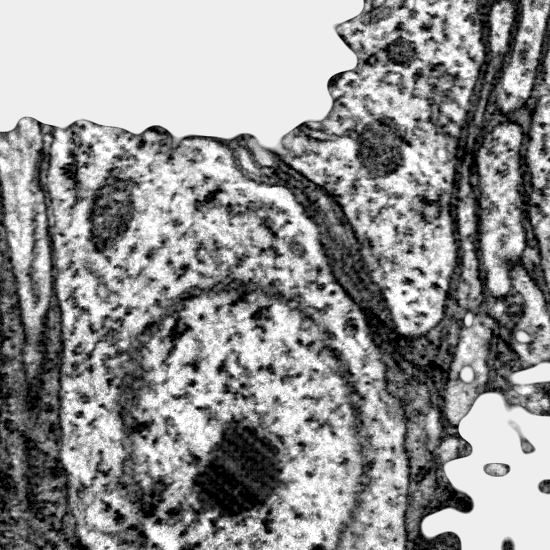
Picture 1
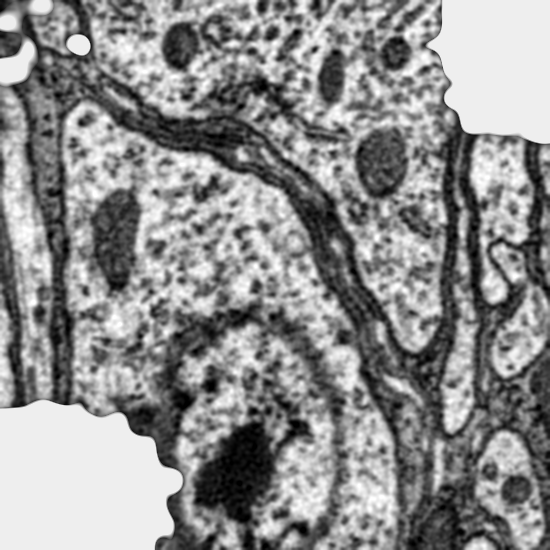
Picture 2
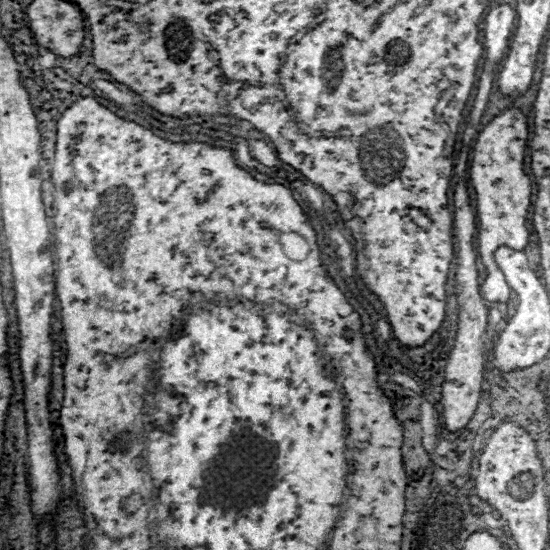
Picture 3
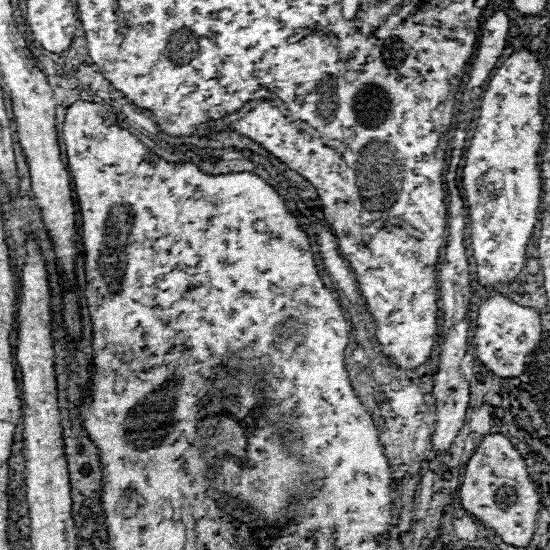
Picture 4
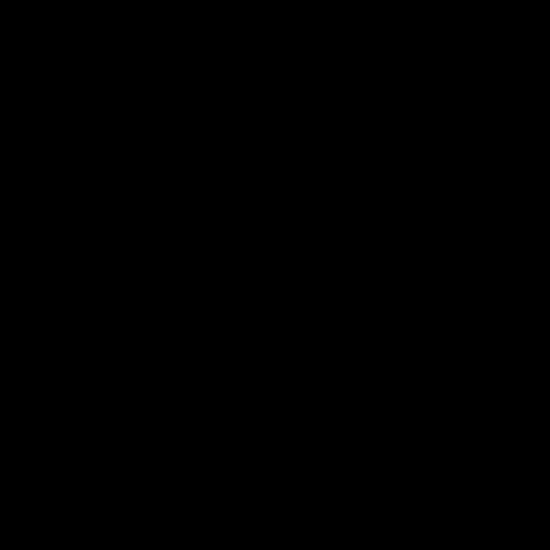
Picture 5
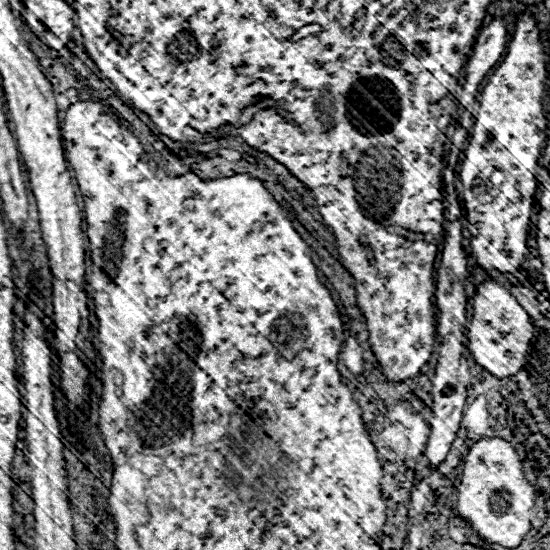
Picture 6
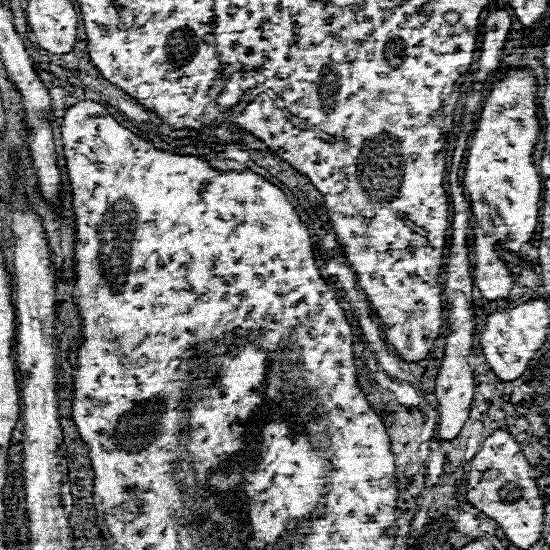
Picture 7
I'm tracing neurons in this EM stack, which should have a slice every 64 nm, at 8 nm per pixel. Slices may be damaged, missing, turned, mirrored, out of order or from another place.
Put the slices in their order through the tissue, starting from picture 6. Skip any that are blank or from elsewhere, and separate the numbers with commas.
6, 4, 7, 2, 3, 1

